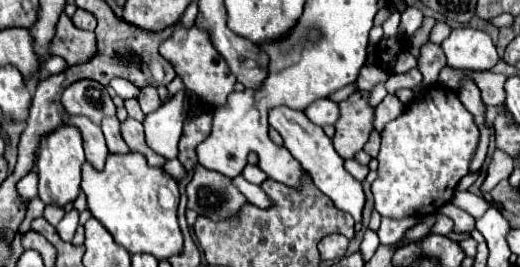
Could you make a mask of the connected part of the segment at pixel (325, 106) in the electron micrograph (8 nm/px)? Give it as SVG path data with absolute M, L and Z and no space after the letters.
M320 98L316 102L312 102L312 106L308 106L306 116L318 124L318 126L326 126L326 124L336 124L340 118L340 110L338 110L338 102L330 100L330 98Z

